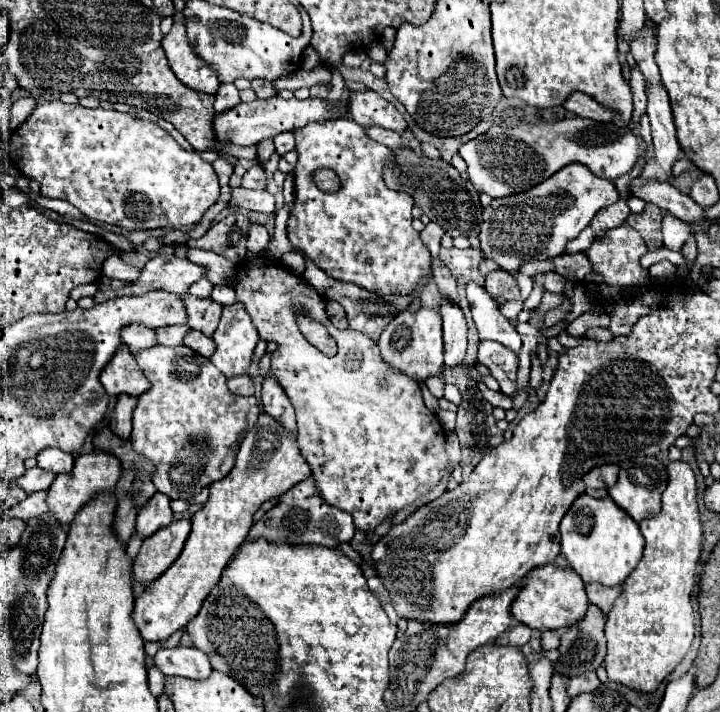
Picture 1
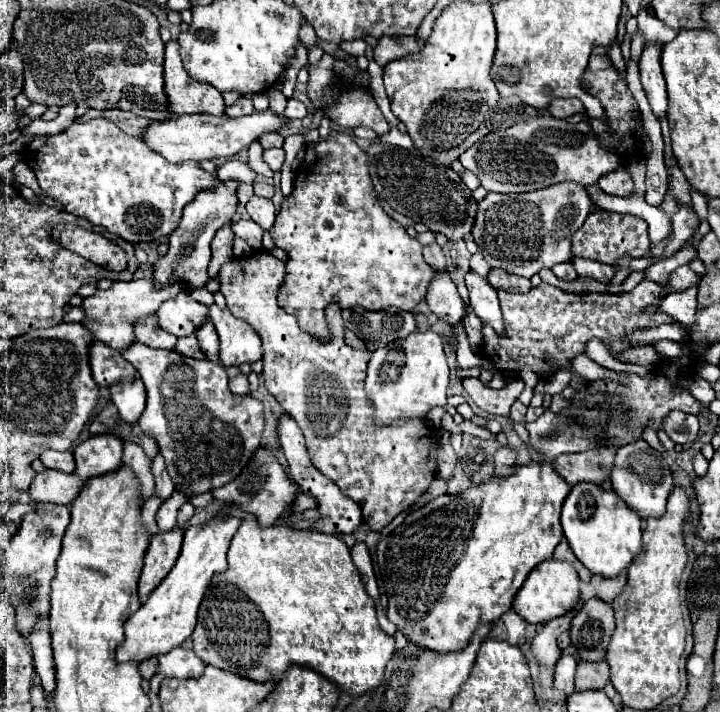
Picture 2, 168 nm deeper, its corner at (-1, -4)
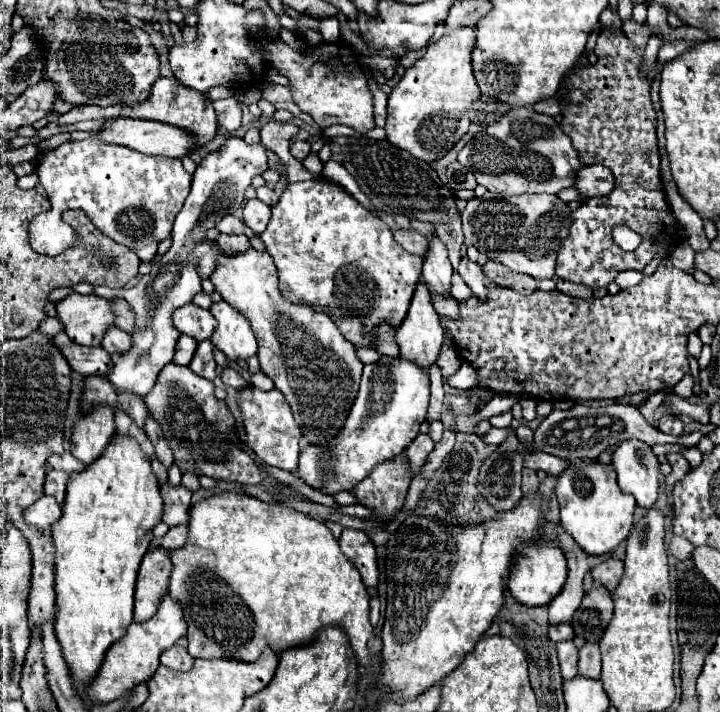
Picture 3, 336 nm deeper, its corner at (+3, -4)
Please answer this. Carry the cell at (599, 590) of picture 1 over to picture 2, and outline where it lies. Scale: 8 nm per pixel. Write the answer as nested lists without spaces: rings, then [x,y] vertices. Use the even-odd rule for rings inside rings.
[[[620,572],[614,578],[604,578],[600,574],[594,574],[592,580],[590,580],[590,584],[596,588],[596,596],[600,600],[612,602],[622,592],[622,588],[626,586],[626,572]]]

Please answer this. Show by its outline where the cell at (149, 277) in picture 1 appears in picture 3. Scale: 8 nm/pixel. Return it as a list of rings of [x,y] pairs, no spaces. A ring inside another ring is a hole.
[[[70,294],[56,304],[56,310],[64,324],[64,332],[86,346],[100,346],[116,320],[112,300],[96,294]]]

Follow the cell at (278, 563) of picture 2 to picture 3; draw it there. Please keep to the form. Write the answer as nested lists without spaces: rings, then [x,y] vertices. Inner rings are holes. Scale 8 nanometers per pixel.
[[[222,492],[216,496],[210,496],[202,502],[196,502],[190,508],[190,536],[188,542],[170,552],[170,560],[172,560],[172,578],[170,578],[170,586],[168,592],[170,596],[174,596],[174,600],[180,600],[184,604],[184,620],[188,622],[188,652],[192,658],[224,658],[224,660],[238,660],[238,662],[256,662],[260,658],[260,654],[270,648],[276,654],[286,652],[288,648],[298,648],[298,646],[306,646],[310,642],[314,642],[316,634],[324,628],[324,626],[338,626],[344,630],[344,634],[348,634],[350,638],[350,646],[358,658],[360,666],[370,666],[370,662],[374,660],[374,654],[368,648],[368,640],[374,638],[374,628],[370,624],[370,596],[366,592],[366,586],[360,580],[360,572],[354,568],[354,564],[342,554],[338,540],[332,536],[332,532],[318,520],[308,518],[302,512],[296,512],[294,508],[288,506],[280,506],[280,504],[268,504],[262,502],[254,496],[248,494],[234,494],[234,492]]]

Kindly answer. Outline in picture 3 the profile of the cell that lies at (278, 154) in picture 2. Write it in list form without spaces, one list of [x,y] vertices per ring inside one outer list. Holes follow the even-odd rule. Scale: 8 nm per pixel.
[[[230,138],[218,152],[208,154],[196,168],[192,178],[192,190],[184,202],[184,208],[178,212],[172,230],[172,246],[170,250],[154,260],[150,274],[142,276],[142,280],[134,288],[111,289],[96,286],[93,293],[104,298],[123,298],[136,312],[136,332],[132,334],[132,350],[124,356],[112,356],[114,368],[108,374],[108,380],[114,388],[124,392],[132,392],[144,398],[164,364],[168,364],[174,356],[174,346],[178,340],[178,330],[174,330],[170,314],[202,292],[198,272],[192,262],[192,250],[206,238],[206,230],[214,228],[218,220],[226,214],[234,214],[244,202],[244,190],[250,186],[256,174],[262,174],[268,168],[266,148],[262,144],[246,144],[242,138]]]

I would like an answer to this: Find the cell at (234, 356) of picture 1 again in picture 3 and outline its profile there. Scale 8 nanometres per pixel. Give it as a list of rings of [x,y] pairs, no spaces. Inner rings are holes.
[[[222,300],[212,304],[210,312],[218,320],[212,334],[212,344],[218,350],[222,350],[230,360],[246,360],[256,354],[256,338],[250,322],[238,310]]]

